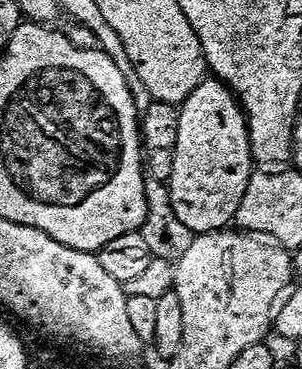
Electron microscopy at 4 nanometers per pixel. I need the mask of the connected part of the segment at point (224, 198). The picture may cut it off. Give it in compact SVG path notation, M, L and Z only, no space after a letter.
M210 65L200 70L200 77L176 108L175 144L164 185L179 220L201 232L240 211L243 188L255 161L249 150L248 116L239 91Z

